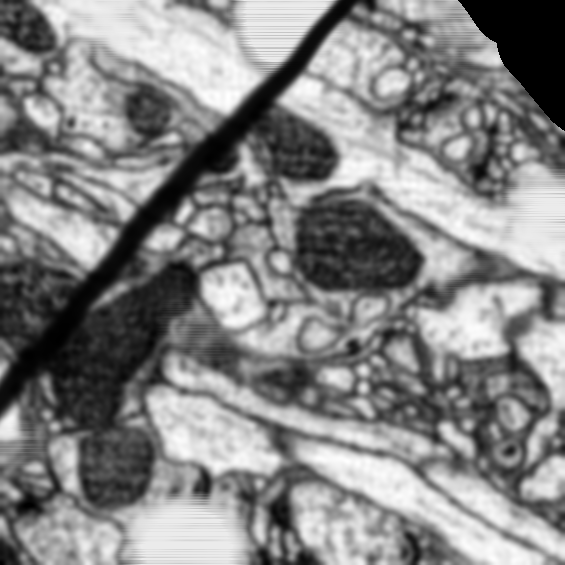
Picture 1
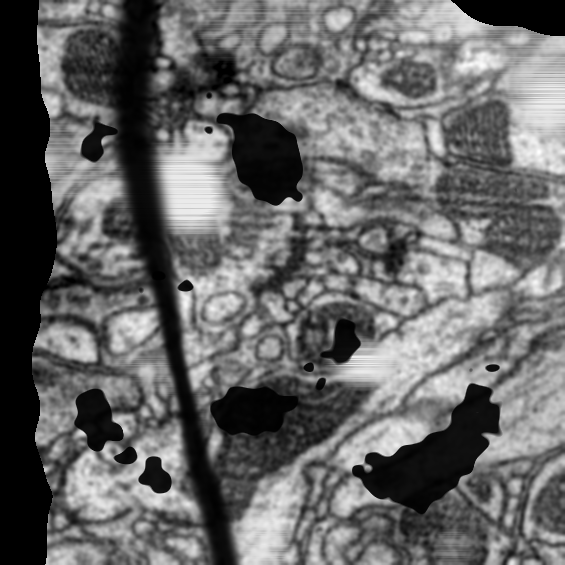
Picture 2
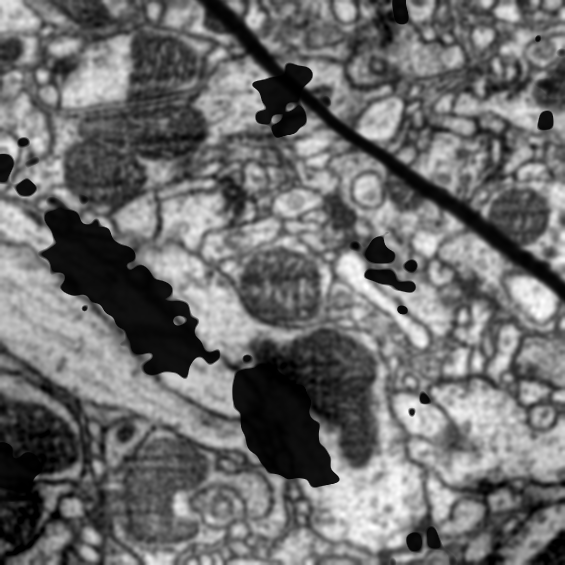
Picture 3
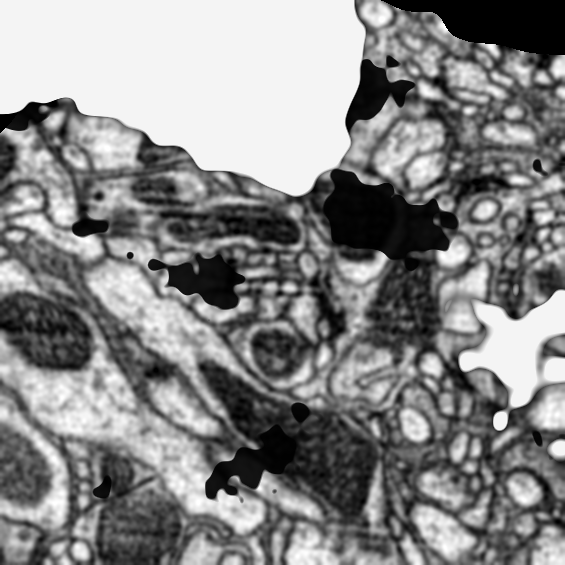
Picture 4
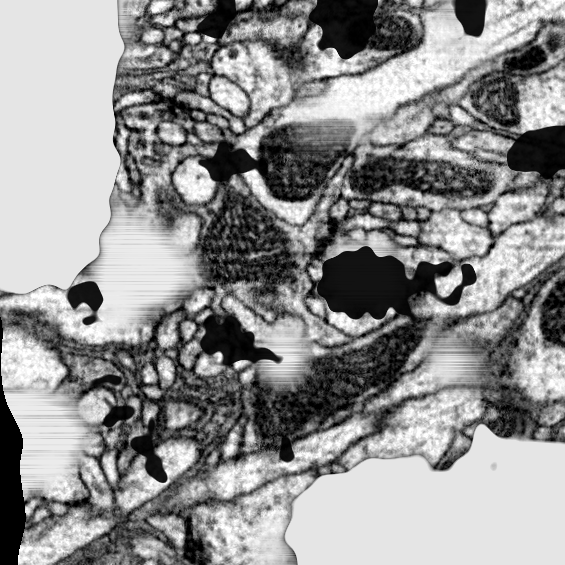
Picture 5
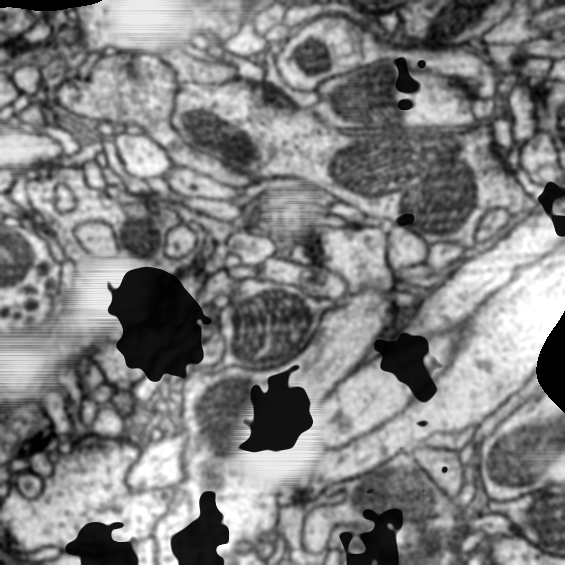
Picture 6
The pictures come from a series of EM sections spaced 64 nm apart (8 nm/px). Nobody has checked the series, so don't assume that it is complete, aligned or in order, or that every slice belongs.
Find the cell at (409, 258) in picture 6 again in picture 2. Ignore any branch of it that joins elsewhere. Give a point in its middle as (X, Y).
(488, 271)

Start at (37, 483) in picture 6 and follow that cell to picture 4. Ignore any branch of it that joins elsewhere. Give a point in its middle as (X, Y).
(524, 526)

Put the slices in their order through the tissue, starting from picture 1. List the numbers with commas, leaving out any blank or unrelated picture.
1, 5, 4, 2, 3, 6

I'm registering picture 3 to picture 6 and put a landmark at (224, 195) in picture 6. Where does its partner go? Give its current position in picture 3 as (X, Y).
(319, 146)

